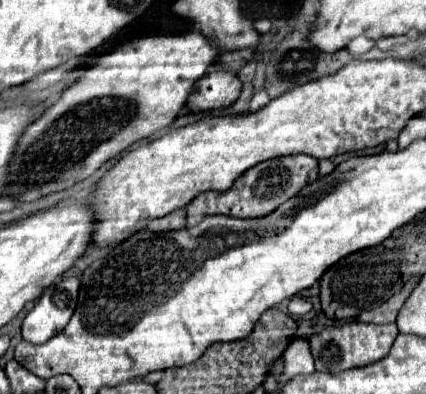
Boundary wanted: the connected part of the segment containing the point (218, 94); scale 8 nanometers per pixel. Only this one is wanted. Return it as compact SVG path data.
M212 71L196 83L192 95L188 97L188 107L194 113L224 109L240 97L240 91L242 81L238 79L238 75L228 71Z

